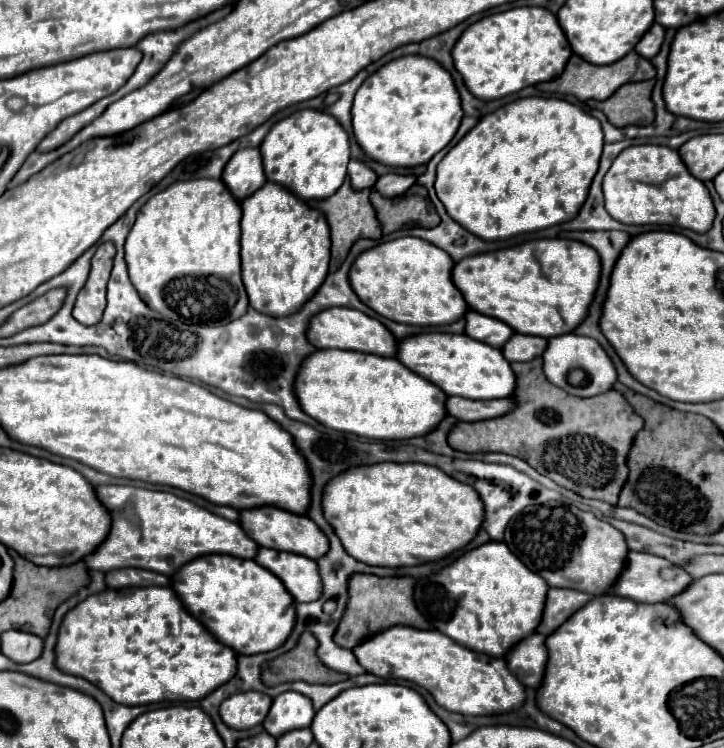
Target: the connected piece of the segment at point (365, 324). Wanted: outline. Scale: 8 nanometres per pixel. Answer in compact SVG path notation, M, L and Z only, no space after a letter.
M330 307L312 317L308 323L308 341L316 349L350 349L350 351L362 351L362 353L374 353L382 357L394 357L396 355L396 337L374 317L368 317L366 313L360 313L350 307Z

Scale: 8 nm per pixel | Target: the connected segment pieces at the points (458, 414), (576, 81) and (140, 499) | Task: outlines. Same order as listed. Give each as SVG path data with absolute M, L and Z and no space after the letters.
M448 397L446 409L448 415L456 417L458 421L482 421L492 419L508 413L514 407L512 399L492 399L492 401L474 401L464 397Z
M636 51L628 53L624 59L612 63L612 65L592 65L588 61L584 61L582 57L578 55L572 55L564 73L548 83L542 83L538 85L540 91L548 91L548 93L562 93L562 95L574 95L578 97L580 101L588 101L588 99L596 99L596 101L604 101L608 99L620 85L624 83L630 83L630 81L642 81L642 79L652 79L656 77L656 69L652 65L650 59L644 59L640 57Z
M100 485L96 491L100 501L112 513L112 529L106 537L108 541L84 559L90 569L108 573L114 569L138 567L172 577L182 565L202 555L220 553L254 559L258 553L258 543L252 541L238 523L218 517L188 499L130 485Z

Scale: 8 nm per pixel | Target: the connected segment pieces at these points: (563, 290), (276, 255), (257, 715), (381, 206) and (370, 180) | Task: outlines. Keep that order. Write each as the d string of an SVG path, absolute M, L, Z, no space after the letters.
M532 239L516 247L466 257L452 269L452 281L472 311L500 319L516 333L544 339L572 333L582 323L598 275L598 253L590 245L572 239Z
M266 181L256 193L242 201L242 279L250 297L250 305L262 313L276 317L296 313L328 275L330 263L330 227L322 211L312 209L300 197L292 197L288 189Z
M260 691L234 693L232 697L222 701L220 719L230 729L250 729L264 721L270 705L272 705L272 699Z
M418 183L412 185L408 189L408 193L394 197L394 199L390 199L390 197L384 199L384 195L376 193L376 189L372 189L370 201L376 207L384 235L390 235L390 233L402 229L404 225L418 223L420 227L436 227L440 223L440 217L428 197L426 187L418 185Z
M352 159L350 165L348 165L348 177L352 181L352 187L354 189L366 189L366 187L374 187L378 175L362 161L358 159Z

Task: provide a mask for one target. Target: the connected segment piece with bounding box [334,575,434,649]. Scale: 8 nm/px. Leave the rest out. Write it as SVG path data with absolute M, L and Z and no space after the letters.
M352 575L348 609L346 609L346 613L338 625L334 641L344 649L354 649L360 643L372 639L374 635L378 635L380 631L384 631L392 625L408 625L408 627L416 627L416 629L434 629L432 623L426 621L426 617L416 609L416 603L412 601L414 585L416 583L412 577Z

